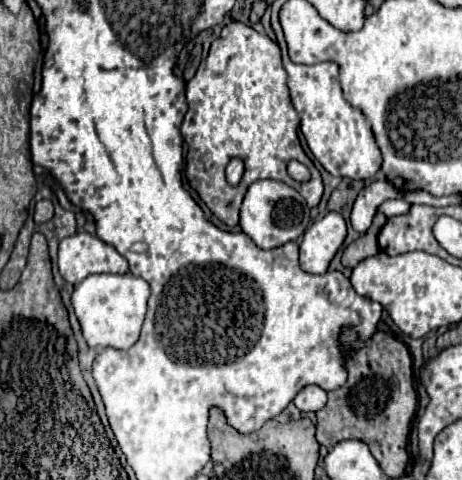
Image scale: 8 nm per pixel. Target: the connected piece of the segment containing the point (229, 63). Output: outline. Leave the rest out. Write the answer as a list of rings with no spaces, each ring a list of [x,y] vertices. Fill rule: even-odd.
[[[230,22],[222,28],[220,38],[212,42],[208,58],[200,62],[196,76],[186,84],[186,100],[188,112],[182,122],[182,138],[188,144],[186,178],[200,200],[226,226],[232,228],[238,224],[240,204],[248,186],[262,178],[286,182],[304,196],[310,208],[318,206],[322,178],[300,146],[300,118],[290,100],[288,74],[276,42],[242,22]],[[234,156],[246,164],[244,178],[238,186],[230,186],[224,176],[224,168]],[[290,160],[306,164],[312,178],[308,182],[292,180],[286,172]]]

